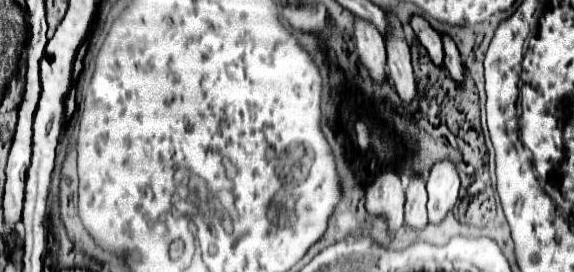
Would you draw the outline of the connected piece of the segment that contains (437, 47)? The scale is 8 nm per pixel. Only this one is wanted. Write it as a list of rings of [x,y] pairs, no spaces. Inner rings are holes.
[[[413,16],[411,18],[411,28],[415,32],[415,36],[419,38],[419,42],[425,46],[425,50],[429,52],[429,58],[443,68],[443,42],[441,42],[441,34],[435,32],[429,22],[421,16]]]

